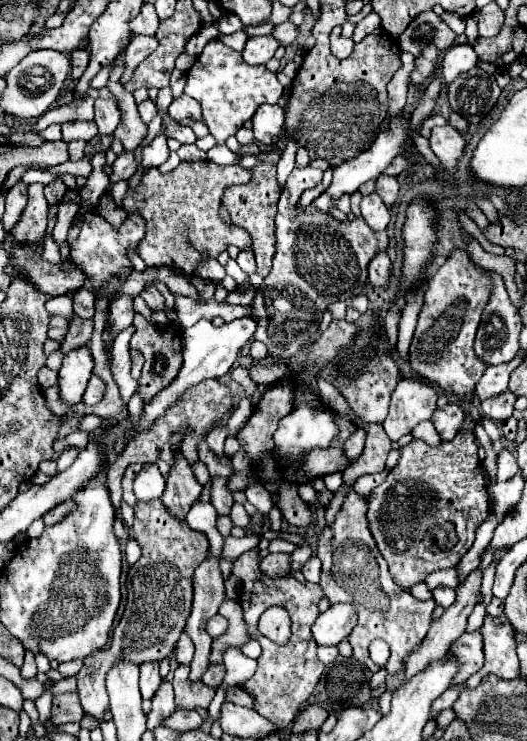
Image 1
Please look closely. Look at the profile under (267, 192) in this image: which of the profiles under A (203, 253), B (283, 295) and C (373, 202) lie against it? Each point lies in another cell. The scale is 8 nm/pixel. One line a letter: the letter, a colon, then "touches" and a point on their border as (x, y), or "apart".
A: touches (235, 183)
B: touches (274, 234)
C: apart

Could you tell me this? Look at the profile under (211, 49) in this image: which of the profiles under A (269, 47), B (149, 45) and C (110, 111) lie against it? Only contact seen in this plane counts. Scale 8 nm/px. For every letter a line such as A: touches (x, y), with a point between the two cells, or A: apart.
A: touches (249, 64)
B: apart
C: apart

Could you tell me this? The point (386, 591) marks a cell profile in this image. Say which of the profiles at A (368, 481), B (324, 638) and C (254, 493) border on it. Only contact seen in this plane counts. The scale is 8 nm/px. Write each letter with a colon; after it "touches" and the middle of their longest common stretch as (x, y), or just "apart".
A: touches (358, 494)
B: touches (355, 611)
C: apart

